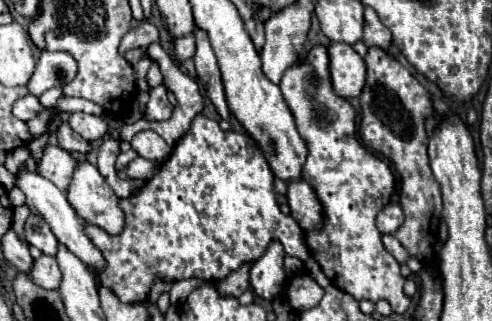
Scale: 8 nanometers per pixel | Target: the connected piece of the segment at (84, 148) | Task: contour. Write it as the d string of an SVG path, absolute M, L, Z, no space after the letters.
M60 122L56 128L56 138L58 144L68 150L68 152L80 152L80 154L88 154L92 150L92 144L88 140L84 140L80 134L76 134L74 130L70 130L70 126L66 122Z

